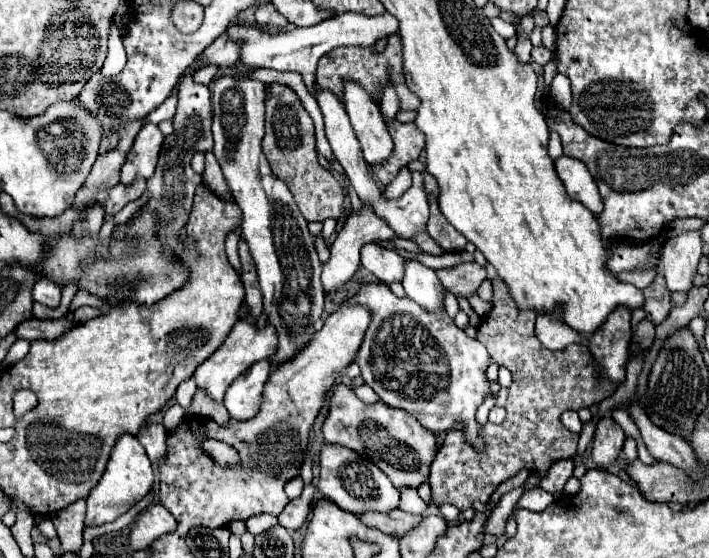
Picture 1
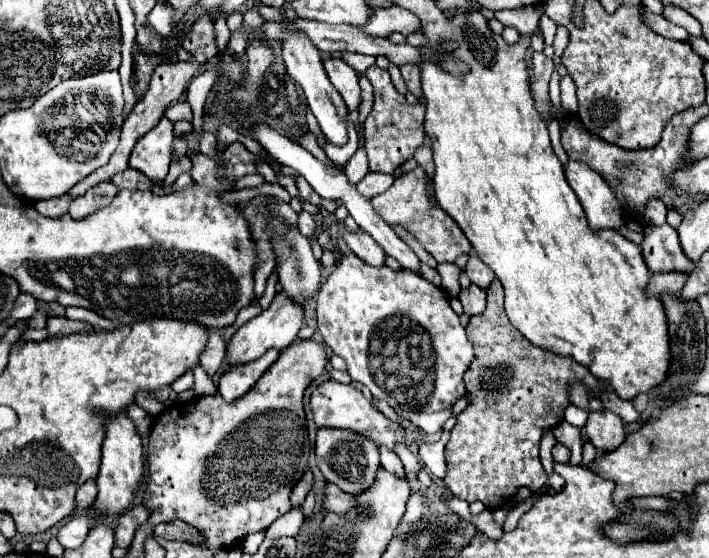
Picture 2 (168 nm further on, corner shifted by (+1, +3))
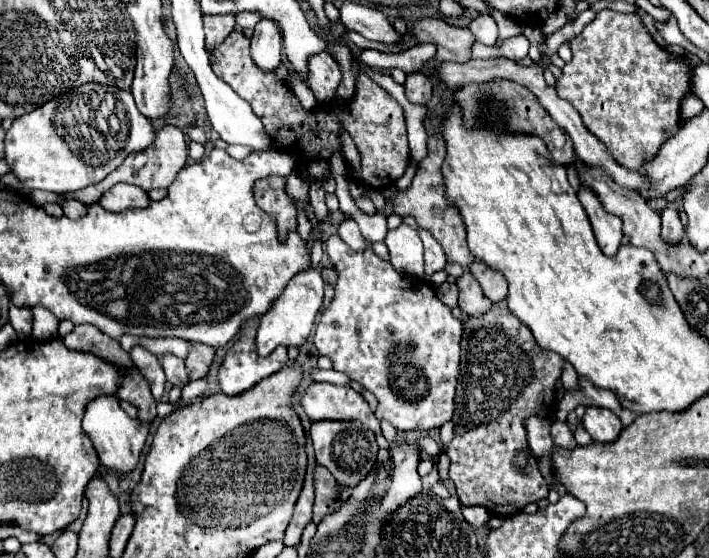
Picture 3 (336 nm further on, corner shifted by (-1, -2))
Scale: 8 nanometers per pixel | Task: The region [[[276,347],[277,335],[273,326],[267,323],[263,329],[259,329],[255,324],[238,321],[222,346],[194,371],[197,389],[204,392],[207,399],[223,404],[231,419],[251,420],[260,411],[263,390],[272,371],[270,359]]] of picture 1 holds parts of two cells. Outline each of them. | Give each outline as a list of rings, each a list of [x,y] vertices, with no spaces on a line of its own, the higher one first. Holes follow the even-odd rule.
[[[238,321],[232,327],[222,346],[210,358],[204,360],[194,371],[193,379],[196,381],[197,389],[204,392],[207,399],[211,399],[214,403],[223,404],[225,394],[232,382],[240,374],[245,373],[246,369],[250,369],[250,366],[254,365],[255,362],[264,359],[270,360],[276,351],[276,347],[277,335],[273,326],[267,323],[263,329],[259,329],[255,324],[251,325],[244,321]]]
[[[271,361],[255,362],[232,382],[227,390],[223,405],[233,420],[251,420],[260,411],[263,390],[272,371]]]

